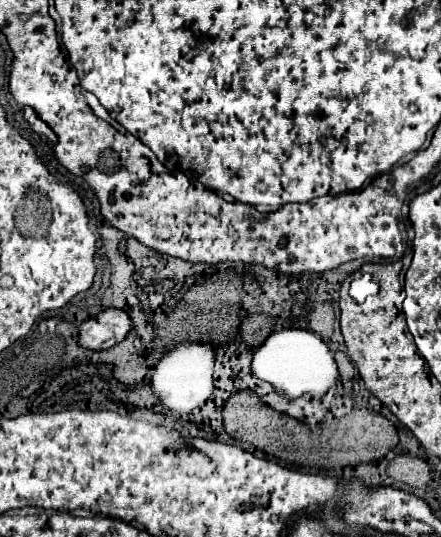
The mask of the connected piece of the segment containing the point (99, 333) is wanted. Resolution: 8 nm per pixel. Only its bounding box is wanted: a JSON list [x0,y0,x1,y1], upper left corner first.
[78,308,130,350]

